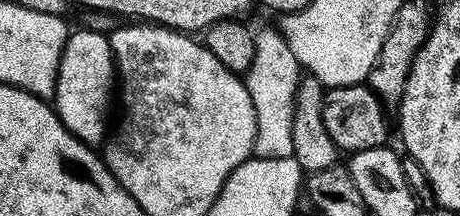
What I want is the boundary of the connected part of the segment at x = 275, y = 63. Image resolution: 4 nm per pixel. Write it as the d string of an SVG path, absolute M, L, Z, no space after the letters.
M272 26L257 30L254 39L254 59L243 80L255 109L256 139L253 154L260 158L290 157L293 153L291 128L294 95L297 93L302 70L279 28Z

